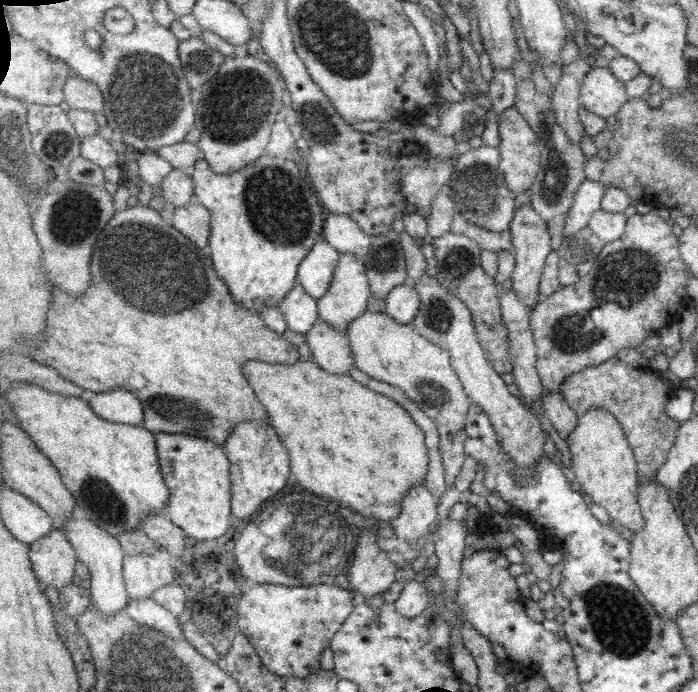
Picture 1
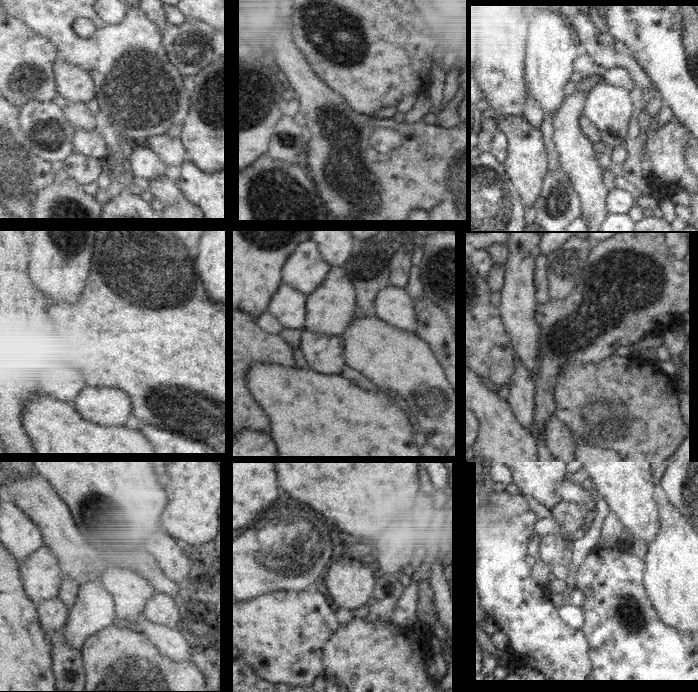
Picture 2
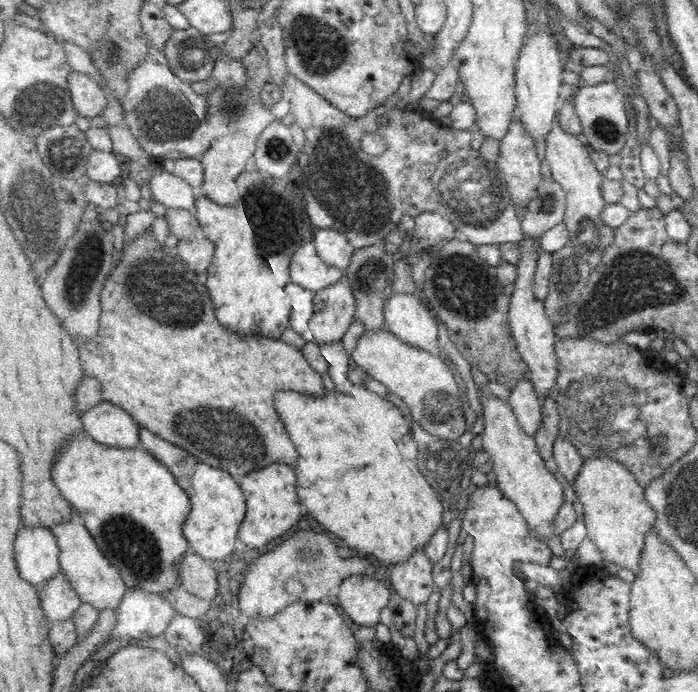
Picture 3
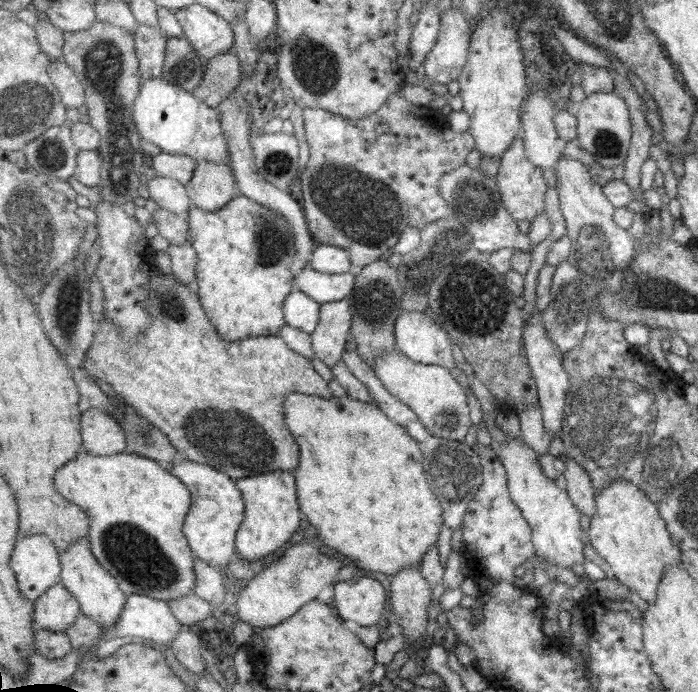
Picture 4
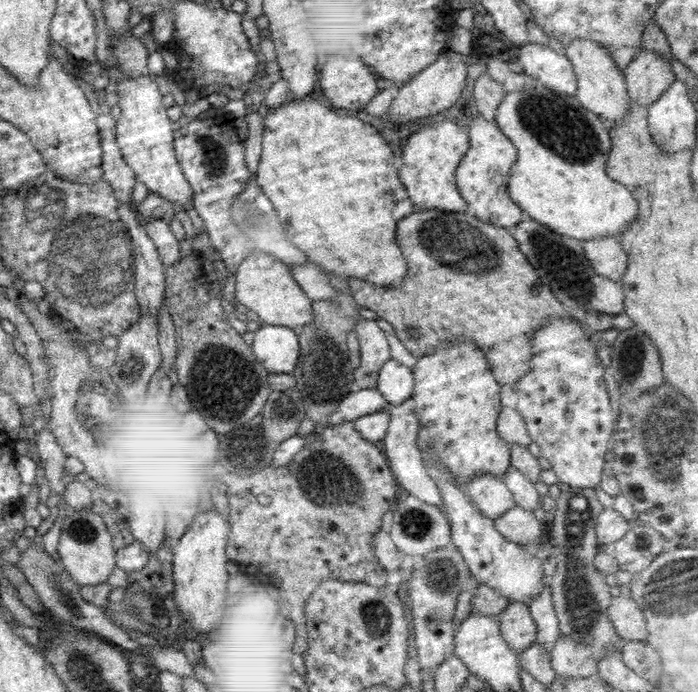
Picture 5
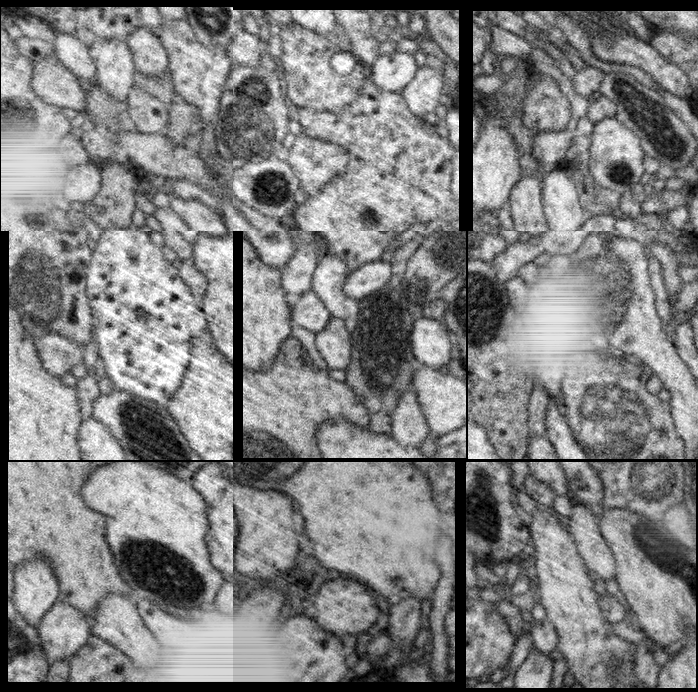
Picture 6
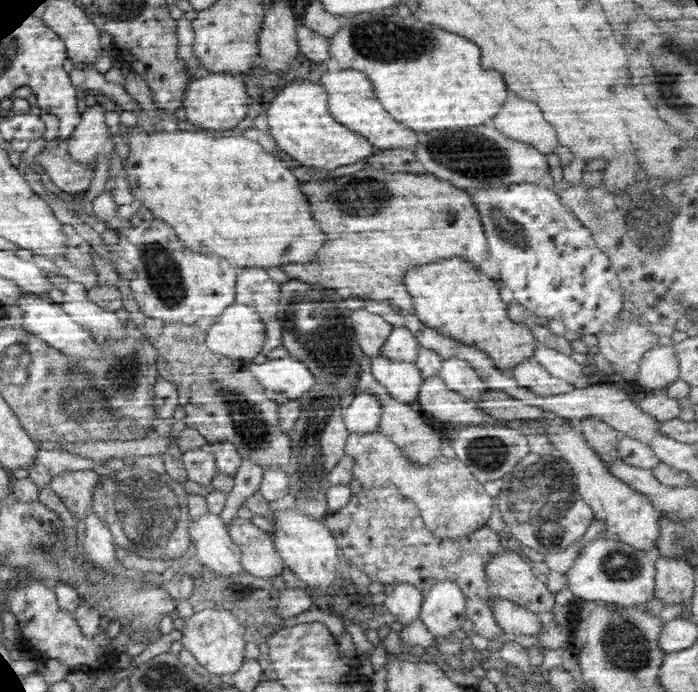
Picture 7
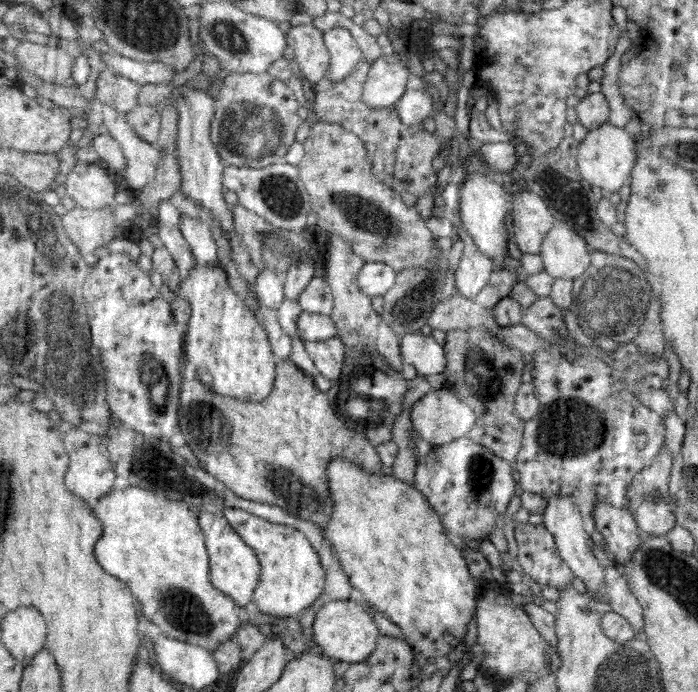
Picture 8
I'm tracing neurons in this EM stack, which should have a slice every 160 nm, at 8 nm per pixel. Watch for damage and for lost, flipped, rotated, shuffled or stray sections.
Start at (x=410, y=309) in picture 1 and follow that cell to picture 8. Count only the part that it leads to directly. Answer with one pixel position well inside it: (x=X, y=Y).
(x=428, y=358)

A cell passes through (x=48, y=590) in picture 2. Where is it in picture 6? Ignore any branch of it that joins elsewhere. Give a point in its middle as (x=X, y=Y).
(x=64, y=631)

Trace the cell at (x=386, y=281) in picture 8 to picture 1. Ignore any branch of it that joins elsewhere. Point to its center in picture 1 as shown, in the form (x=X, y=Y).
(x=316, y=275)

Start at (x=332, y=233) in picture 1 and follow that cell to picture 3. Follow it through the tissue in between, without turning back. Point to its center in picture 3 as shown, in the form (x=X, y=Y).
(x=333, y=248)

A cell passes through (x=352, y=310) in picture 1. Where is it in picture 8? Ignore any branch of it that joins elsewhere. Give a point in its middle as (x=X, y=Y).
(x=330, y=357)

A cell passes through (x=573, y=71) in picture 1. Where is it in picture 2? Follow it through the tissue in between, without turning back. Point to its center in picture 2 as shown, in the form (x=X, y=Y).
(x=577, y=157)

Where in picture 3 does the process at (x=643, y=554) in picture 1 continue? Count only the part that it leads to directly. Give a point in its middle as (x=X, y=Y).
(x=669, y=613)

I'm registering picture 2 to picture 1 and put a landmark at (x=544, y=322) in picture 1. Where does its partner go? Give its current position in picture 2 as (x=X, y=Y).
(x=535, y=324)

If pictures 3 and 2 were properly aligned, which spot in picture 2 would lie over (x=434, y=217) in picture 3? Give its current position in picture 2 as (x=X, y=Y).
(x=444, y=213)

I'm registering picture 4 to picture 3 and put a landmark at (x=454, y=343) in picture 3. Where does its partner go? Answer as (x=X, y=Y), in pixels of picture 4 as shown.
(x=460, y=350)

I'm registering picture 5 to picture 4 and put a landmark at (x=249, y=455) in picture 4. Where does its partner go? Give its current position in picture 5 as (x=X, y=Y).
(x=452, y=240)

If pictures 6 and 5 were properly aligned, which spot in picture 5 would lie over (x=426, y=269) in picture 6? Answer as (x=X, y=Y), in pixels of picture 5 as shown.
(x=280, y=417)

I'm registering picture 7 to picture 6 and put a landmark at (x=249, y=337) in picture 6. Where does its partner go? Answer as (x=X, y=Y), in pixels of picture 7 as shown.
(x=448, y=298)

